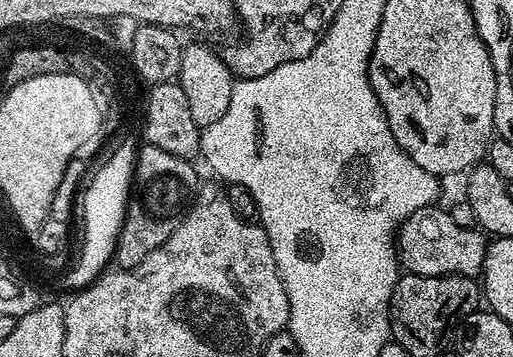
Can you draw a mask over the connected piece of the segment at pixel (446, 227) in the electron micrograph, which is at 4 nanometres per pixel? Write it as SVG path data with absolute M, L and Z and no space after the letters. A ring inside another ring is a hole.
M424 207L405 219L398 231L397 252L400 266L419 276L478 276L483 270L489 241L478 228L456 225L446 208Z

